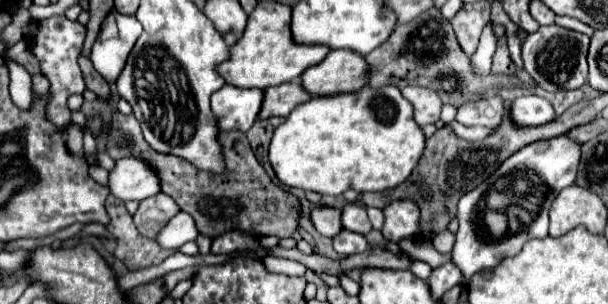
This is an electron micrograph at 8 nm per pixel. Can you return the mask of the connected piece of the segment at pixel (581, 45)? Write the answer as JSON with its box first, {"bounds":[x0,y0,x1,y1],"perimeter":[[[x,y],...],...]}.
{"bounds":[521,26,589,92],"perimeter":[[[545,26],[539,28],[535,34],[529,34],[521,44],[521,58],[525,64],[525,70],[531,74],[531,78],[549,92],[559,90],[575,90],[581,88],[587,82],[587,48],[589,48],[589,36],[565,30],[561,26]]]}

